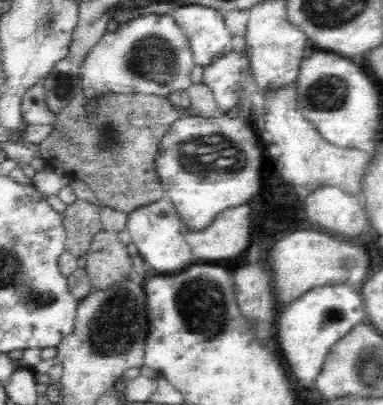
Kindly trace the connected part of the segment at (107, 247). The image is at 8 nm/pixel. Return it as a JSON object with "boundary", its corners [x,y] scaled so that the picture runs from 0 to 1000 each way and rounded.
{"boundary":[[[258,568],[238,588],[232,617],[217,635],[243,711],[272,714],[279,704],[337,684],[345,662],[332,605],[311,595],[308,575]]]}

